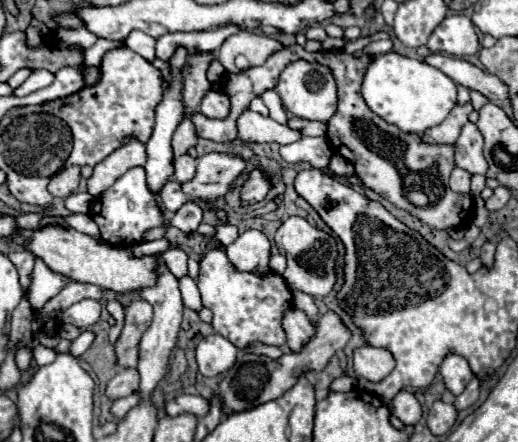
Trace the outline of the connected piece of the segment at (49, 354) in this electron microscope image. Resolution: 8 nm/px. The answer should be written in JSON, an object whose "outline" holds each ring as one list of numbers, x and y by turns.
{"outline":[[42,344,34,346,34,364,36,366,46,366,52,360,56,360,56,356,58,356,58,352,54,348,48,348,48,346,42,346]]}

